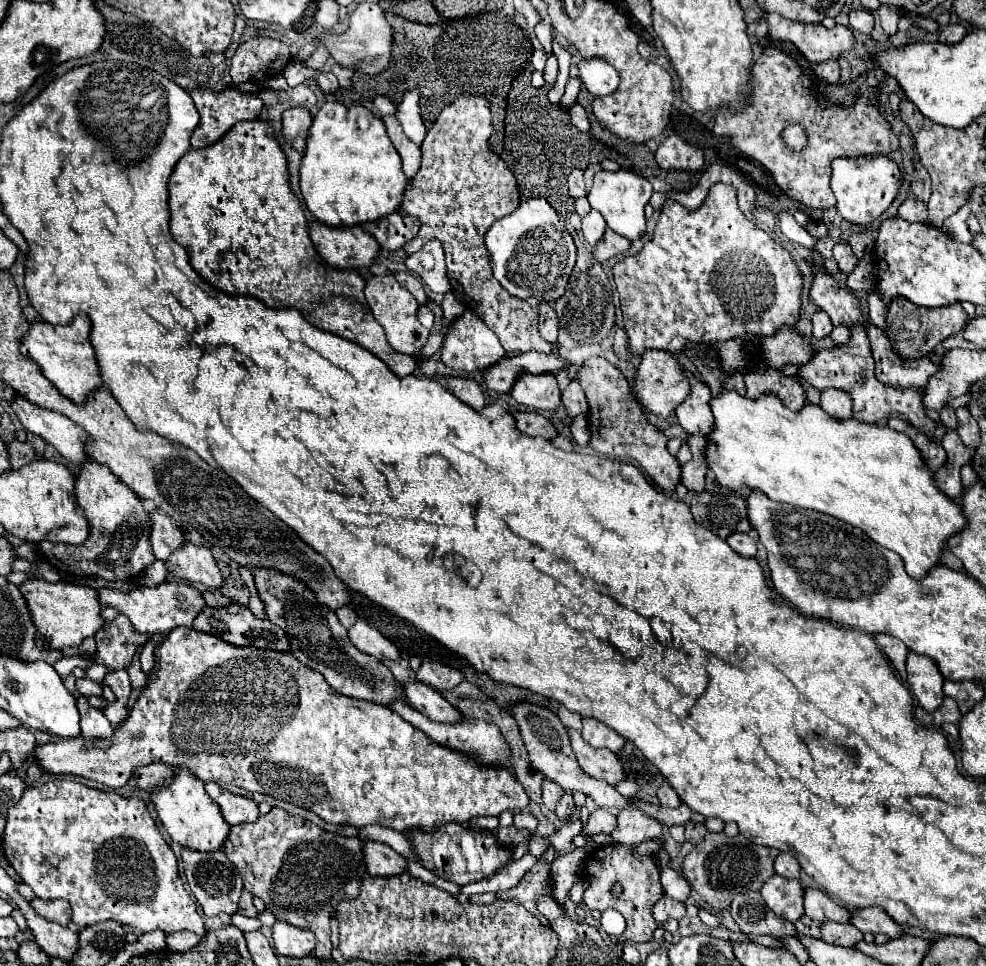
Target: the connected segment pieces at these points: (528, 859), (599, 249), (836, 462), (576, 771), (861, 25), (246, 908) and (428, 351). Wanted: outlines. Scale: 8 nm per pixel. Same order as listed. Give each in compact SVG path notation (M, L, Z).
M526 854L516 862L510 862L506 868L502 868L500 872L496 872L492 878L484 878L478 882L470 882L466 886L460 886L460 892L464 896L472 896L472 894L482 894L482 892L504 892L512 886L516 886L522 878L524 872L528 872L534 864L536 864L536 856Z
M606 228L602 240L594 246L594 258L596 258L598 262L606 262L606 260L610 260L612 256L624 254L624 252L628 252L628 250L630 250L630 240L624 238L624 236L620 236L620 234L616 234L614 230Z
M728 390L712 396L710 408L714 414L714 426L706 434L709 443L705 457L720 486L728 490L738 490L742 486L754 488L764 492L770 500L800 508L812 508L850 526L856 526L874 542L900 554L906 572L912 578L926 576L926 572L938 564L946 538L962 530L966 524L960 506L950 502L934 486L932 472L924 468L916 446L902 432L864 424L856 418L832 418L818 404L806 404L802 410L792 412L776 394L760 394L758 398L748 398Z
M518 702L516 706L512 706L510 712L516 714L516 720L522 730L522 738L526 742L526 750L530 754L530 762L532 762L534 770L542 772L548 780L560 784L564 790L584 792L588 798L592 798L598 804L598 808L610 808L610 810L622 812L630 806L628 798L620 796L614 786L608 786L608 782L602 782L602 780L596 780L596 778L590 778L588 774L584 774L584 770L578 766L574 752L570 748L566 726L558 720L556 712L536 706L536 704L524 704L524 702Z
M864 8L850 10L850 26L862 34L870 34L874 28L874 16Z
M242 892L242 896L240 896L240 908L238 908L238 912L242 914L242 916L248 916L248 918L258 918L258 910L254 908L254 902L252 902L252 894L248 894L248 892Z
M442 330L442 332L432 332L430 338L428 338L428 342L426 342L426 346L422 348L422 352L420 352L418 356L420 356L420 358L430 358L430 356L434 356L434 354L440 350L440 346L442 346L442 338L444 338L444 330Z

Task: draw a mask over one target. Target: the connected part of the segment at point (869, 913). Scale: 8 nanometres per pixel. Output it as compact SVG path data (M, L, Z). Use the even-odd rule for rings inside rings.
M860 908L852 910L850 914L850 924L856 926L862 934L872 932L872 934L886 934L890 938L902 936L902 928L882 910L882 908Z

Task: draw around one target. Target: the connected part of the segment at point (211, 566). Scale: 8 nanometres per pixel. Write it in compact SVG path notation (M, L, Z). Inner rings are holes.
M184 542L168 560L166 570L170 578L188 582L188 584L204 584L208 588L220 588L222 576L216 566L216 560L208 546Z

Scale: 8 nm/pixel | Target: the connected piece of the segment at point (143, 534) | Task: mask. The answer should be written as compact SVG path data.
M88 462L76 478L74 492L76 492L78 506L84 510L84 516L88 520L90 536L86 538L84 544L66 546L66 558L46 558L58 572L62 572L62 574L74 572L74 576L98 576L108 582L130 580L130 578L136 578L142 570L146 570L156 560L150 550L150 542L148 542L148 536L150 536L150 520L146 518L148 512L142 508L142 504L134 496L134 492L126 484L122 484L110 470L106 470L106 466L102 466L98 462Z

